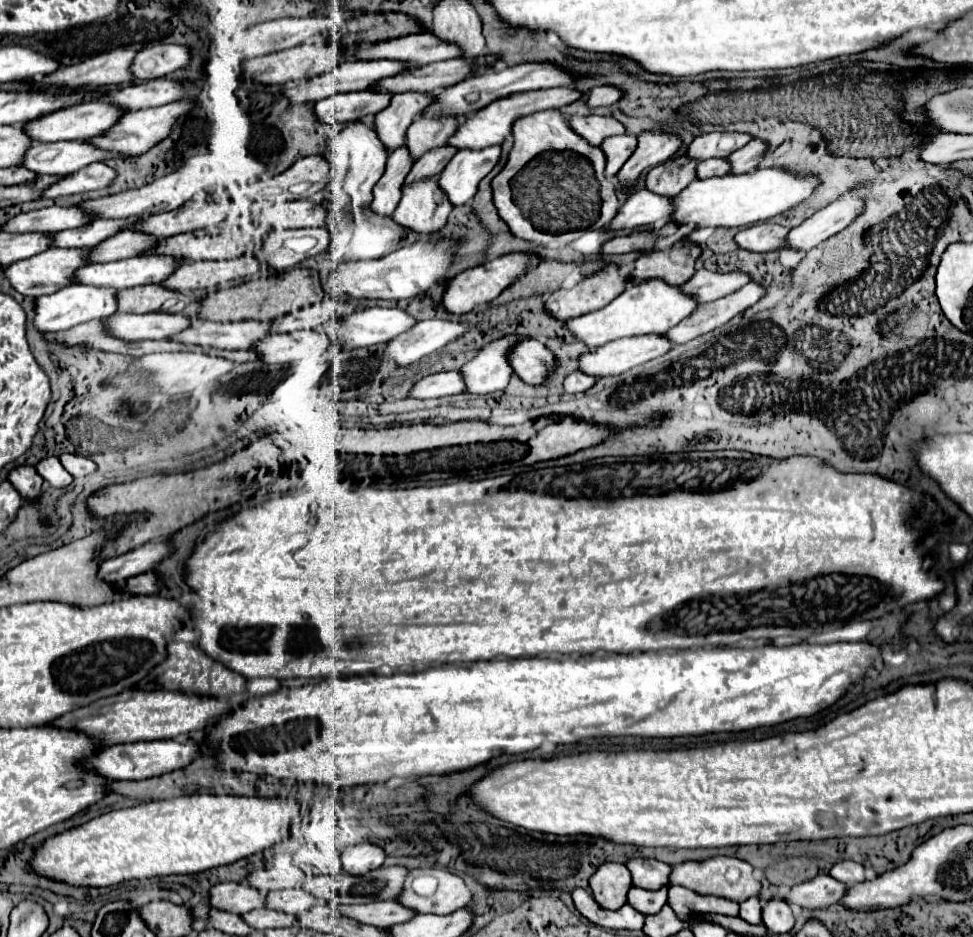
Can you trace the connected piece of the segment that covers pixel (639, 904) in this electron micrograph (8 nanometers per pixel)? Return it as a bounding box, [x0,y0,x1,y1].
[629,886,667,916]

